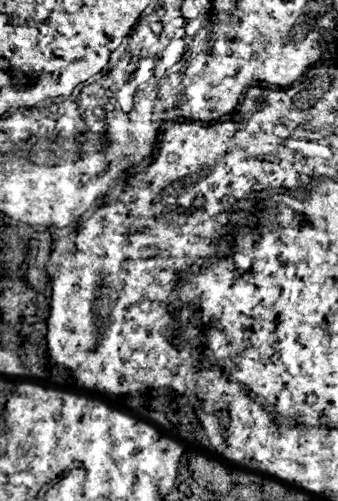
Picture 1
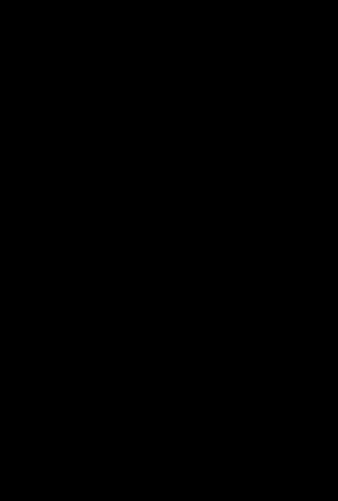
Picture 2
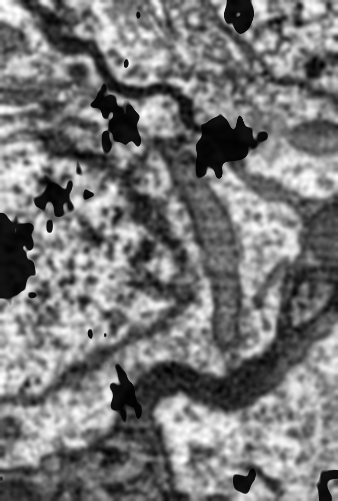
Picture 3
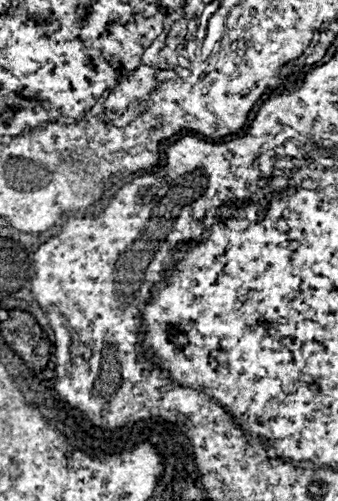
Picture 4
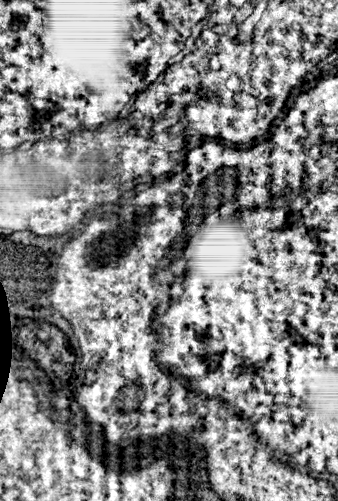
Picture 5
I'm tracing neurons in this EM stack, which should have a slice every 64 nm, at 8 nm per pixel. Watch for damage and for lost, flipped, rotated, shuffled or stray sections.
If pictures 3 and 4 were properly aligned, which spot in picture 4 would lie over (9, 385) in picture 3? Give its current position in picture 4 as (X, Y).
(320, 444)

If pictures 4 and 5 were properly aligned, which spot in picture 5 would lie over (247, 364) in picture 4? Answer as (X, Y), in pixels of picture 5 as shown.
(272, 373)

